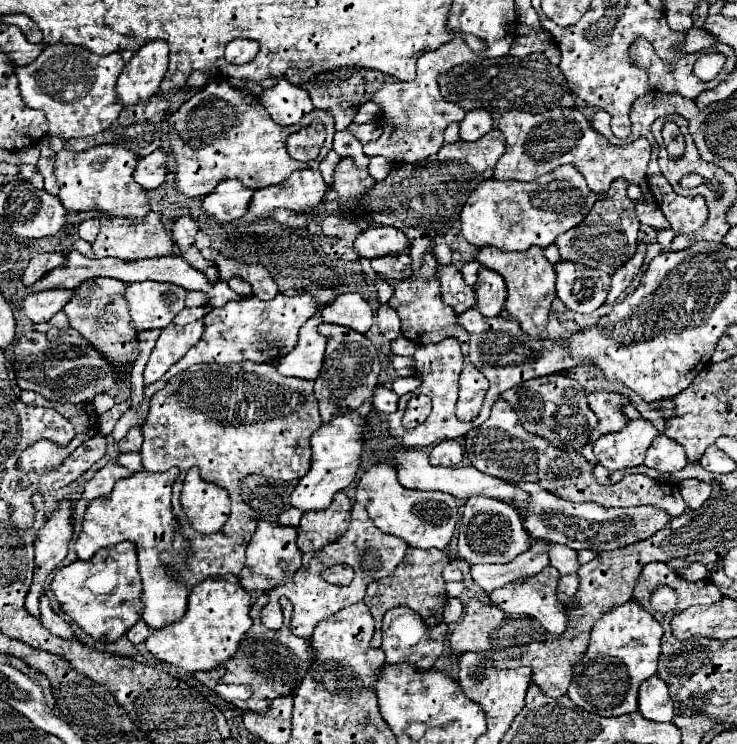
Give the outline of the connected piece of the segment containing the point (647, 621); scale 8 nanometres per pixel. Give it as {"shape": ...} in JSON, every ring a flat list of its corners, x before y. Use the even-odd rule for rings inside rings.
{"shape":[[630,599,628,603,614,607,594,623,586,655,574,667,568,697,578,707,602,717,618,717,638,711,638,687,644,679,656,673,660,639,662,625,652,613,642,609,638,601]]}

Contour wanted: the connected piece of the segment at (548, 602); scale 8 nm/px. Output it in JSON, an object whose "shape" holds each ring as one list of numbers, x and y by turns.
{"shape":[[546,567,544,571,540,571,538,575,534,575,530,579,512,581,512,583,506,583,504,587,494,589,488,597,490,597,490,603,496,605,498,609,502,609,502,611,506,611,510,615,534,617,534,619,538,619,544,625,546,631,550,631,552,635,560,635,560,633,564,633,564,629,568,625,568,617,566,617,564,605,556,597,558,577,560,575,558,575,558,571,554,571,554,567]]}

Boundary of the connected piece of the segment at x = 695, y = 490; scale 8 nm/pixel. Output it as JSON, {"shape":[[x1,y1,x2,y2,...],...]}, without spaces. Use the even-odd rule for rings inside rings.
{"shape":[[686,479,680,483,680,493,682,493,684,501,690,505,690,509,698,509,710,497,712,487,710,487,710,483,704,483,698,479]]}

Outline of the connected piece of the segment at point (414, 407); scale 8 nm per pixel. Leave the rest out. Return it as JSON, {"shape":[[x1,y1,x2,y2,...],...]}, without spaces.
{"shape":[[420,394,413,397,407,404,402,425,406,429,412,429,412,427,420,425,430,415,431,409,432,403,428,396]]}

